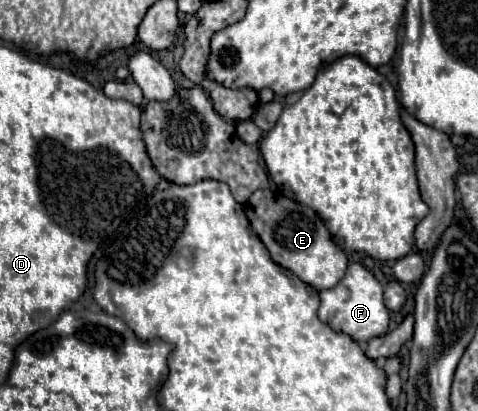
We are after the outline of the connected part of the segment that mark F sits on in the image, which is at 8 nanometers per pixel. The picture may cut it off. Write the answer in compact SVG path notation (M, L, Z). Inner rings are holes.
M350 263L344 279L336 287L322 291L320 293L320 301L322 303L320 303L320 309L318 309L318 317L324 323L328 323L330 327L334 327L336 331L348 333L358 343L366 343L368 339L378 337L378 335L384 335L388 331L390 311L384 305L382 285L360 263Z

